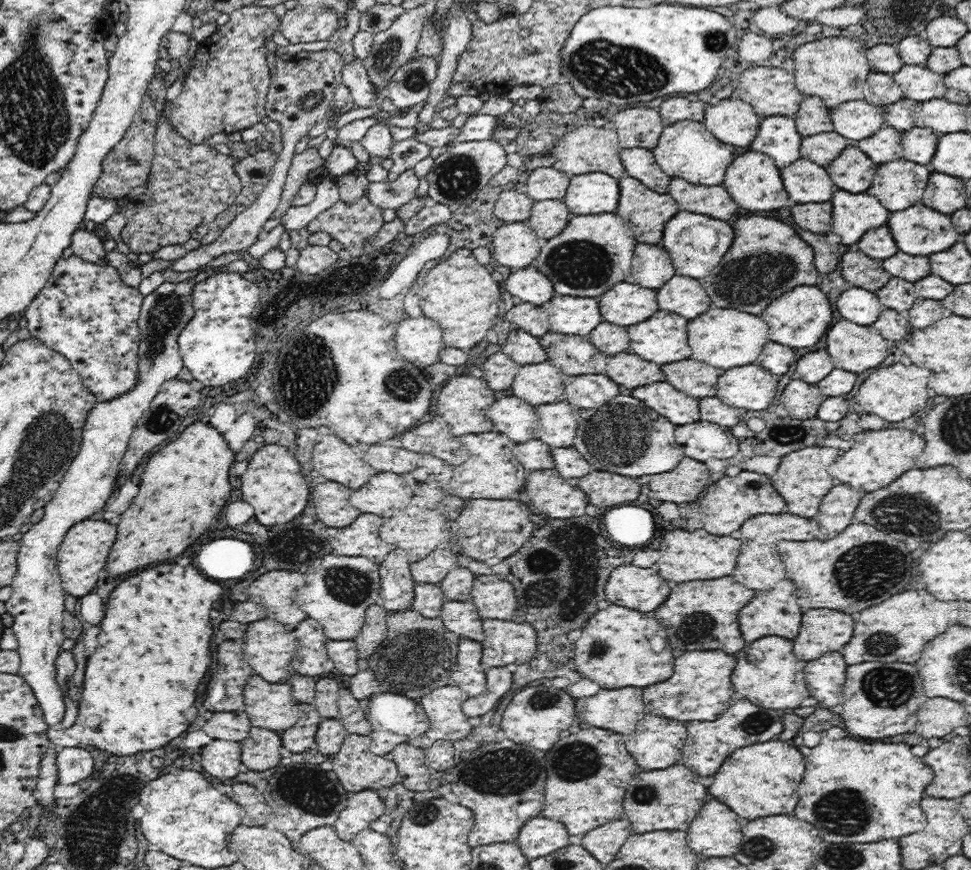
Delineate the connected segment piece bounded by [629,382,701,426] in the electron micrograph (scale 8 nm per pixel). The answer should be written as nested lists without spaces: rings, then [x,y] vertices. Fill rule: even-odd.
[[[668,382],[647,384],[632,389],[629,393],[677,426],[701,420],[699,399],[678,392]]]

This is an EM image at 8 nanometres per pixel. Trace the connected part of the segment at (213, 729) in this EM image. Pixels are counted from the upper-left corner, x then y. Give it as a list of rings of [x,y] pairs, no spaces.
[[[240,712],[238,718],[232,714],[216,713],[214,716],[208,715],[202,730],[216,740],[236,740],[241,743],[249,737],[252,726],[244,712]]]

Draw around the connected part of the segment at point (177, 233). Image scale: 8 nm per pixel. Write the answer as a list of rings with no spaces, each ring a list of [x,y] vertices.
[[[155,76],[148,84],[146,93],[155,102],[159,123],[154,141],[154,158],[151,168],[153,179],[148,190],[134,196],[130,207],[124,209],[127,223],[120,231],[120,239],[136,255],[158,252],[169,244],[184,244],[190,233],[202,223],[211,223],[220,212],[233,204],[241,192],[240,179],[232,168],[232,157],[222,155],[210,144],[192,144],[174,131],[163,117],[166,100],[165,82]]]

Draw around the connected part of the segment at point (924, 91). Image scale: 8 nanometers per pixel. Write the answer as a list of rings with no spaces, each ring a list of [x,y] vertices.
[[[904,65],[893,77],[904,98],[917,104],[934,100],[934,92],[938,92],[938,84],[942,84],[942,76],[923,65]]]

